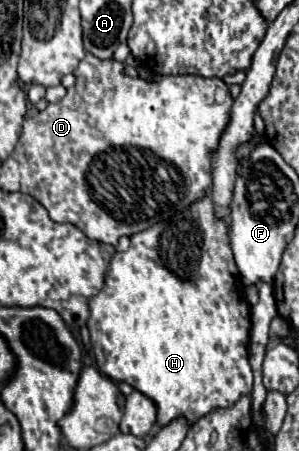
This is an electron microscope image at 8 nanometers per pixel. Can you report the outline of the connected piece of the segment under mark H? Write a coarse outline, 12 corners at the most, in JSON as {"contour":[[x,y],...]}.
{"contour":[[211,190],[89,300],[99,370],[195,424],[251,394]]}

